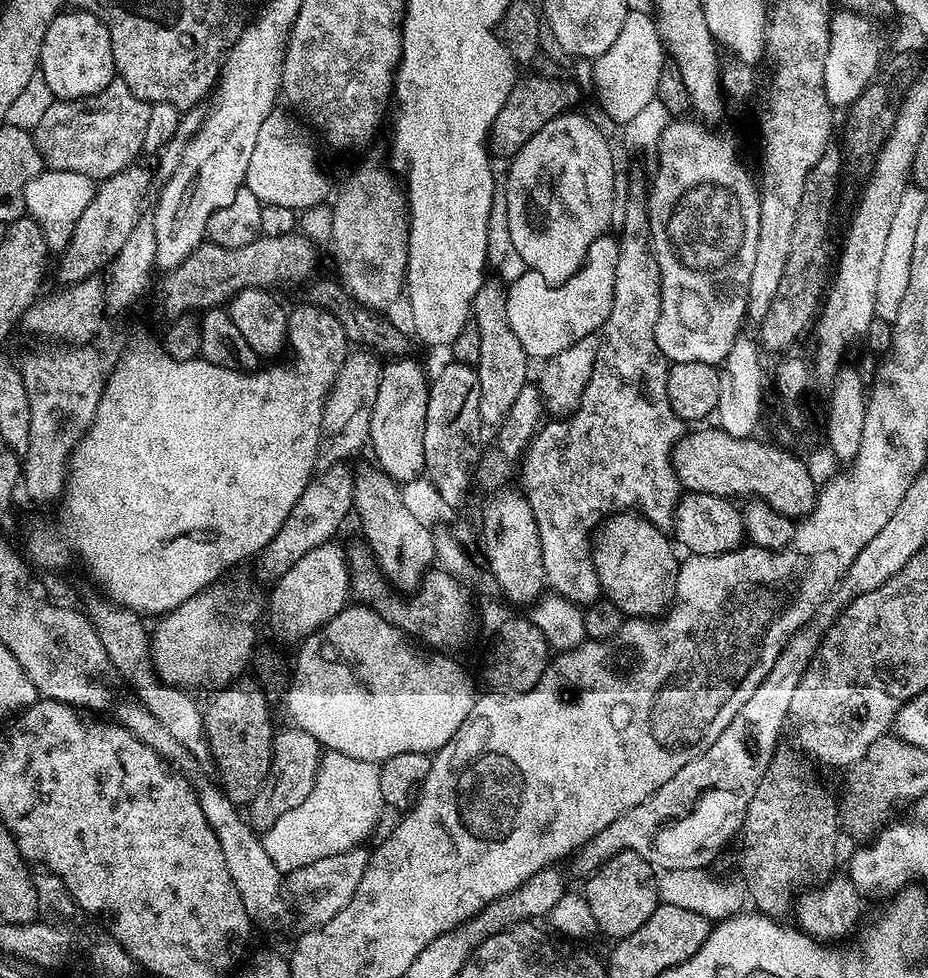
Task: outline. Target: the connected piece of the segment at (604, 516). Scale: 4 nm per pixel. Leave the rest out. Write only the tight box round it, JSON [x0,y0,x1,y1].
[518,274,686,598]

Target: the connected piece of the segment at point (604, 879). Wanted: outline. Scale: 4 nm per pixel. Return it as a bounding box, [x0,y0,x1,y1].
[582,852,658,942]

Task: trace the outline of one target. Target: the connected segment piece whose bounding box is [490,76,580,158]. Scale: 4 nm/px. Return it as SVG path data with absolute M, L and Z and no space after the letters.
M532 76L529 80L521 79L516 87L512 89L510 98L506 100L506 106L498 114L495 123L492 124L490 133L490 148L493 153L496 152L505 158L517 156L552 120L557 120L565 114L571 113L572 108L580 100L580 88L572 80L559 80L556 76Z

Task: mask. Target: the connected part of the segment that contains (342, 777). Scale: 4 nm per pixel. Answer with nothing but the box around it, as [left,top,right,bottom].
[262,751,386,874]

